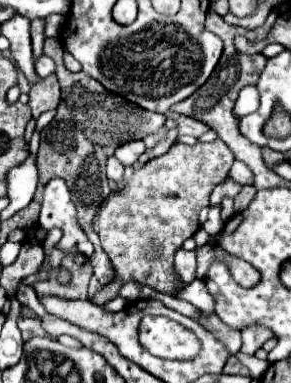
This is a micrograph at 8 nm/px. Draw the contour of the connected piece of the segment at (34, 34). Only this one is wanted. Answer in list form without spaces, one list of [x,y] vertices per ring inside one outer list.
[[[41,19],[31,21],[31,40],[33,57],[39,59],[39,57],[43,55],[43,41],[45,41],[45,35],[43,35],[43,21],[41,21]]]

